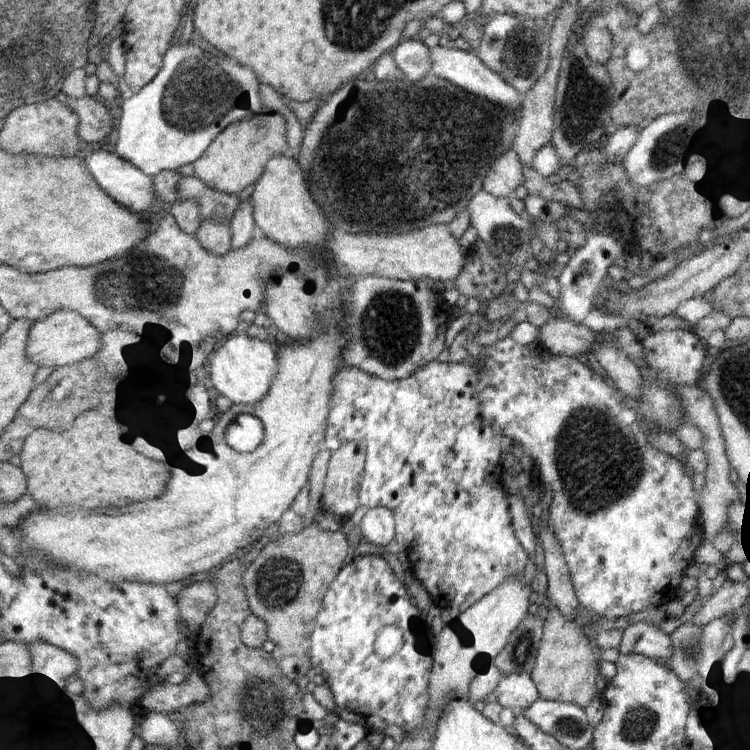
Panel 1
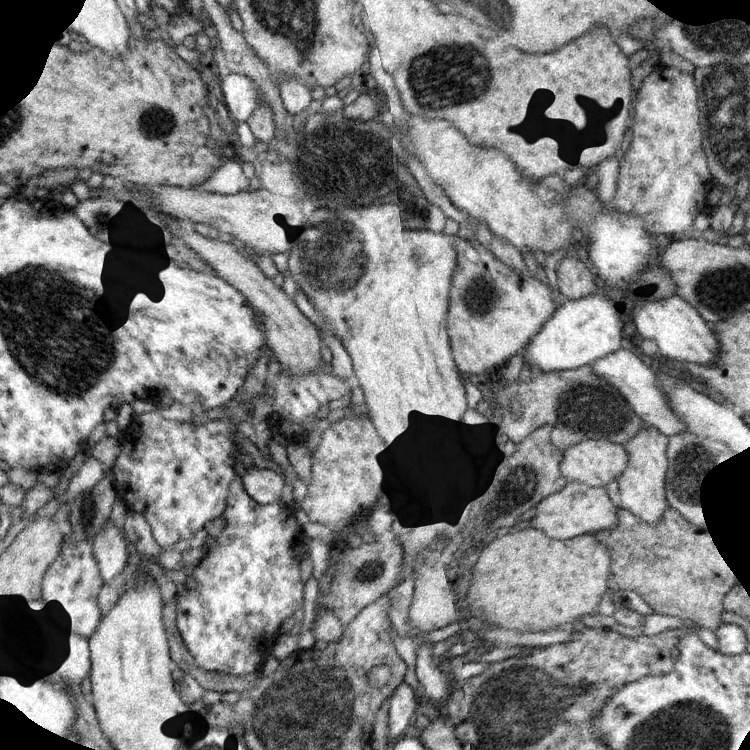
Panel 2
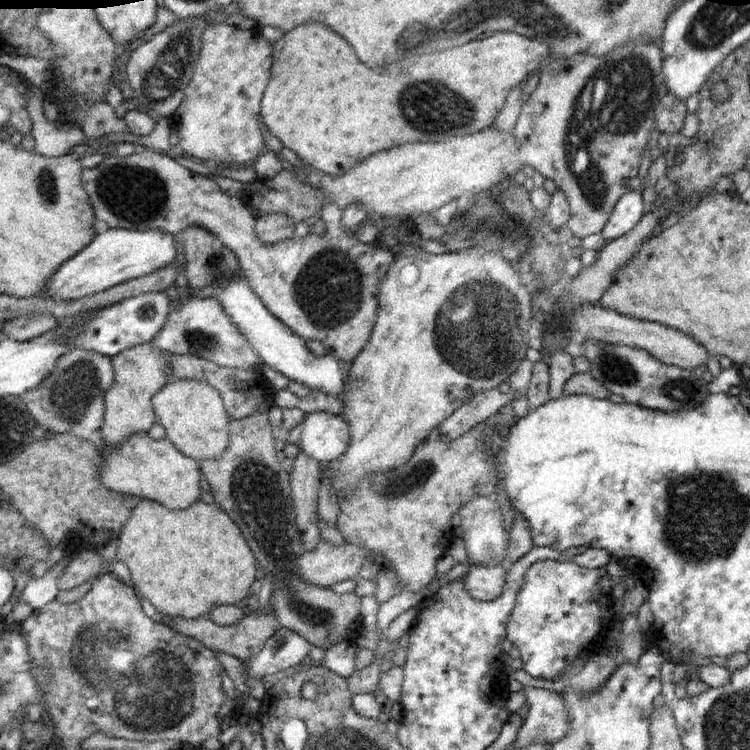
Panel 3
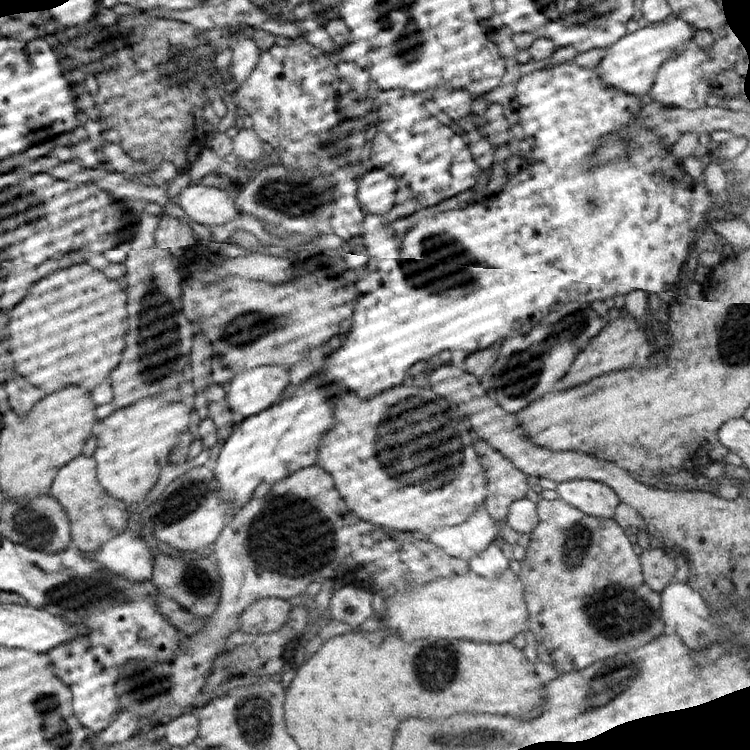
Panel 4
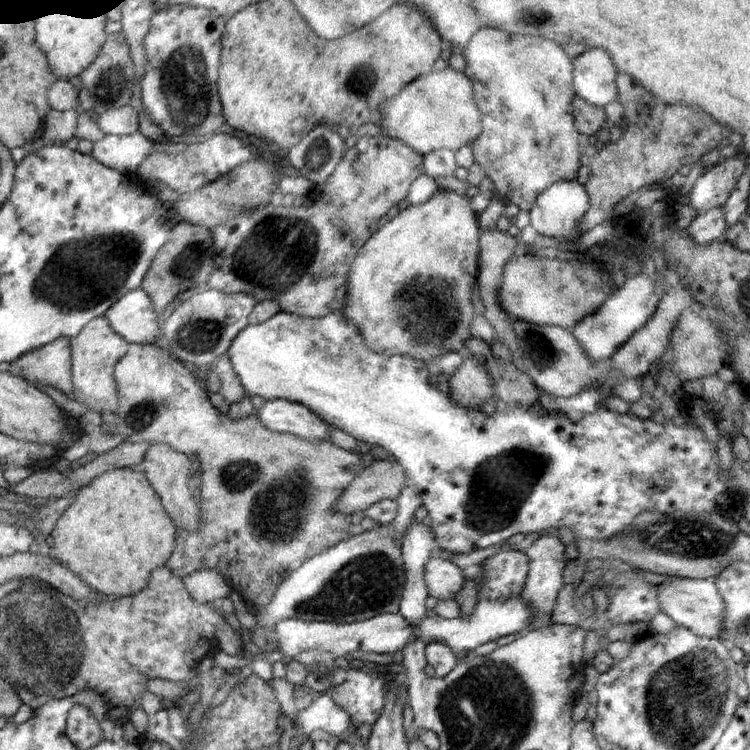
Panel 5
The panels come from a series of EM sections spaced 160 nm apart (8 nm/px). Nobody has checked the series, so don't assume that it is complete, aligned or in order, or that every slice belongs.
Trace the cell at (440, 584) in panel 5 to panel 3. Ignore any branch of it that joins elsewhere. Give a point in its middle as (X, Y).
(487, 584)

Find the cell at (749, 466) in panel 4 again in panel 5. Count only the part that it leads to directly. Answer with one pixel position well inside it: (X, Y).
(711, 228)

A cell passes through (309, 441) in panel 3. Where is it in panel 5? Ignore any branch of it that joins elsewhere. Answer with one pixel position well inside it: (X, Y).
(287, 417)

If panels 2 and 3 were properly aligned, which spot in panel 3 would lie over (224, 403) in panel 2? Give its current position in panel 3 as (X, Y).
(534, 523)

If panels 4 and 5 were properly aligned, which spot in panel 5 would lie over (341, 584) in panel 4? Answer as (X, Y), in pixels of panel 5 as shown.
(307, 190)

